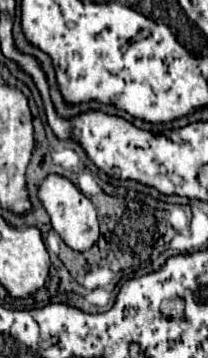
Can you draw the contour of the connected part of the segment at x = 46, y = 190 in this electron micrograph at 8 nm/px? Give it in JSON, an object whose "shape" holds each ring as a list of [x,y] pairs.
{"shape":[[[49,174],[47,178],[43,178],[43,182],[39,184],[39,200],[43,204],[43,208],[47,210],[49,218],[51,218],[51,226],[53,230],[63,238],[63,242],[77,250],[89,250],[97,238],[99,238],[99,226],[97,226],[97,214],[95,214],[95,206],[91,204],[91,200],[87,196],[83,196],[81,190],[75,188],[75,184],[71,184],[65,176],[59,174]]]}

